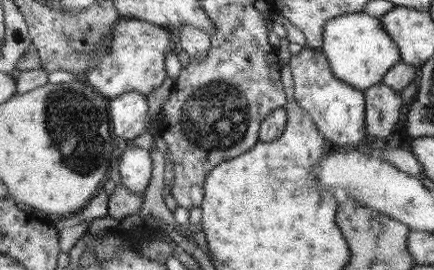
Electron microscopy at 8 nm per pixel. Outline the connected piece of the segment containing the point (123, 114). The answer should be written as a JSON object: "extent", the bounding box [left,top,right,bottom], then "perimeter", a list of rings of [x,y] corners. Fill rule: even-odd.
{"extent":[109,92,148,142],"perimeter":[[[128,92],[109,100],[111,130],[128,142],[145,132],[148,99],[138,92]]]}

